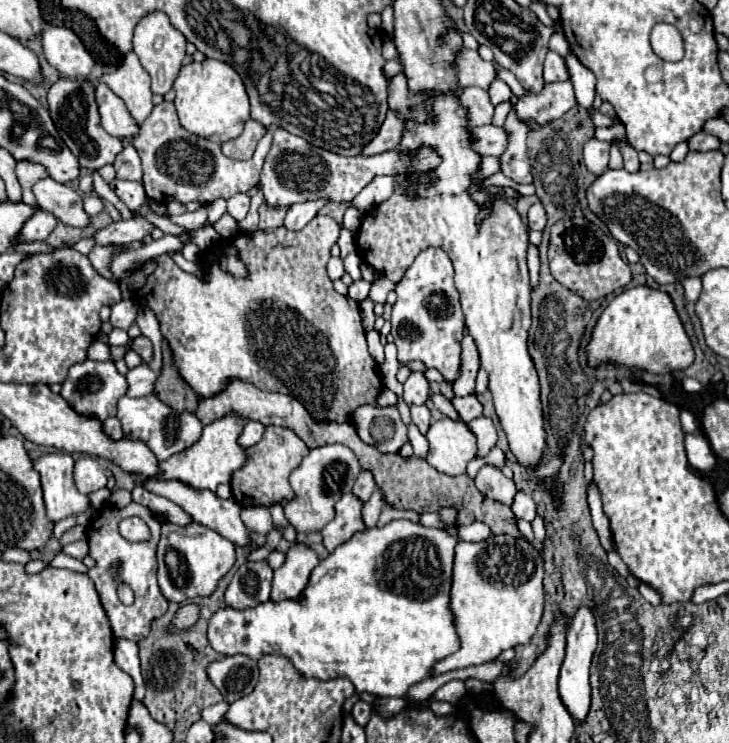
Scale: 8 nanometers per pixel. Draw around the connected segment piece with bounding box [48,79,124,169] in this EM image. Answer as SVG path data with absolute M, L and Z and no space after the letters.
M60 79L48 91L48 105L50 117L68 145L68 149L80 159L84 169L100 169L108 163L114 163L116 155L124 149L124 143L112 135L108 135L100 125L98 103L94 93L94 83L90 79Z

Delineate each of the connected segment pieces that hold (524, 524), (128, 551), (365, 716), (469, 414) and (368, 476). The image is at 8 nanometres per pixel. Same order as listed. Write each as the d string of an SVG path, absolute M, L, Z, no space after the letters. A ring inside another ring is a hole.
M514 517L514 523L516 523L518 531L520 531L524 537L528 537L528 541L532 541L532 545L536 545L536 549L540 549L540 551L542 551L542 543L538 543L538 541L534 539L534 533L532 533L530 523L528 523L528 521L524 521L524 519L516 519L516 517Z
M130 503L124 509L116 509L116 507L110 505L110 507L104 507L100 511L100 515L94 517L88 523L86 539L90 543L90 557L96 559L96 565L88 571L88 577L94 581L98 593L100 593L100 601L102 601L106 613L108 613L108 619L110 619L114 635L130 639L130 641L144 639L150 633L150 623L156 617L164 615L166 609L168 609L168 601L162 595L162 591L158 587L158 581L156 581L156 571L158 571L158 565L156 565L156 545L160 541L160 521L144 505ZM132 515L140 517L150 527L150 531L152 531L152 539L150 541L146 541L146 543L130 543L130 541L126 541L118 533L118 523L122 519L126 519L126 517L132 517ZM114 565L118 565L116 573L112 573ZM118 583L128 583L134 589L136 601L130 607L120 603L120 599L116 595Z
M358 701L358 703L352 707L352 717L354 717L356 723L362 725L362 727L368 723L370 715L372 715L372 705L366 703L366 701Z
M476 395L454 397L454 399L452 399L452 405L454 405L454 409L458 411L458 415L460 415L460 419L462 419L464 423L470 423L472 419L482 417L482 405L480 405L480 401L478 401Z
M362 471L362 473L358 475L358 479L356 479L356 483L354 483L352 493L354 493L362 503L364 503L364 501L370 499L370 495L372 495L374 489L376 489L376 483L372 481L372 473Z

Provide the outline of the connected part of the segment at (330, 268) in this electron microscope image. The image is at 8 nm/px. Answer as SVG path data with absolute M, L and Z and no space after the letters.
M330 257L330 261L327 263L327 274L332 281L336 281L336 279L342 279L342 275L344 275L346 271L344 271L344 265L342 265L342 259L340 257Z

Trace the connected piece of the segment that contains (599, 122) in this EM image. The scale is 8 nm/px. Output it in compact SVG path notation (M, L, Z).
M590 109L590 113L592 113L592 117L594 117L594 125L596 125L596 127L612 127L612 125L620 123L618 117L606 117L606 115L600 115L596 109Z

